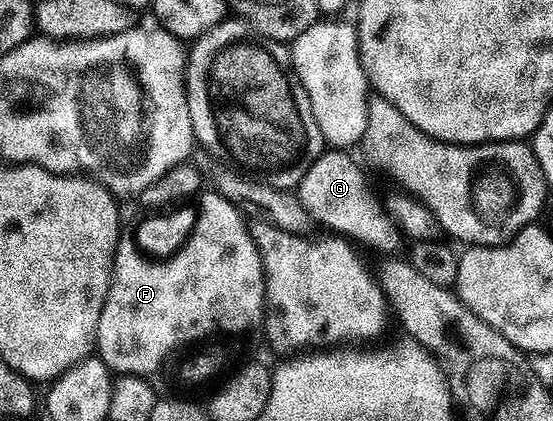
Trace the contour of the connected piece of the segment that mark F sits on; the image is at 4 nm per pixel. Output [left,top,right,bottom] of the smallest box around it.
[95,190,265,377]

